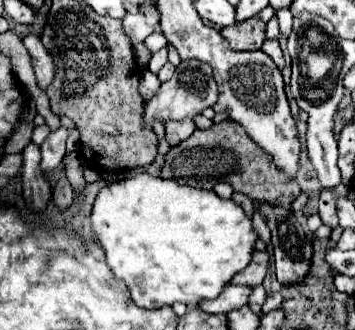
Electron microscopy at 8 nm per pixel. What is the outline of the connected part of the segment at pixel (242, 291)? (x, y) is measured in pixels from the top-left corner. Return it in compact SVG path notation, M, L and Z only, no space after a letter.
M228 285L222 295L214 301L202 301L198 307L206 313L230 313L242 305L248 305L248 297L252 293L252 287L242 285Z

